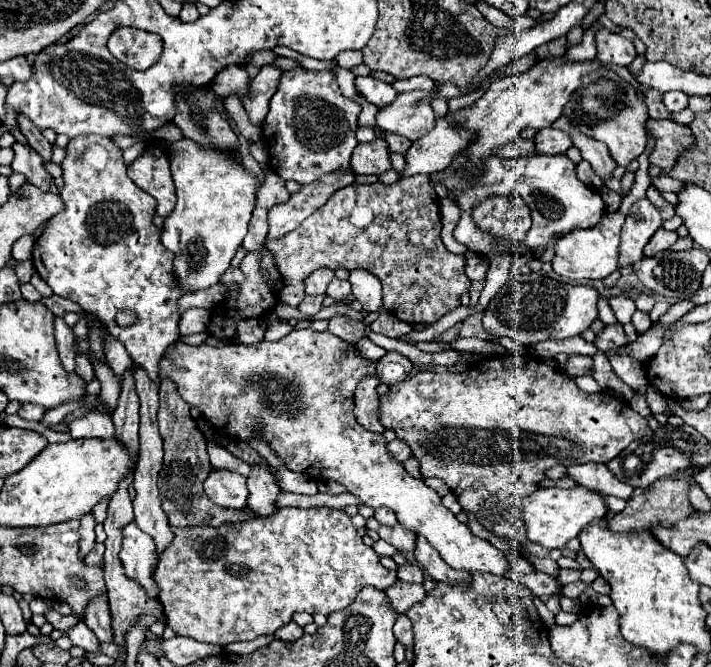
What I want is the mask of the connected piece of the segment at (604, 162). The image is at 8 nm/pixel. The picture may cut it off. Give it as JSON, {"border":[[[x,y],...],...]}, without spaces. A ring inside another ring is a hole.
{"border":[[[567,117],[557,119],[553,125],[555,125],[555,127],[559,127],[559,129],[563,129],[563,131],[571,137],[573,145],[581,151],[583,159],[591,163],[593,171],[595,171],[601,179],[605,179],[605,181],[607,181],[607,179],[611,179],[611,177],[613,177],[613,171],[615,171],[615,167],[617,167],[617,165],[615,165],[615,159],[609,155],[607,145],[603,145],[601,141],[591,139],[591,137],[587,137],[587,135],[579,133],[579,131],[575,131]]]}

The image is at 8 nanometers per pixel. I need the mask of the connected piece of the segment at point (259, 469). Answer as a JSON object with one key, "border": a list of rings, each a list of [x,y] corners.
{"border":[[[251,465],[247,485],[249,485],[247,507],[251,507],[259,517],[267,517],[275,513],[273,501],[281,489],[277,487],[273,473],[265,465]]]}

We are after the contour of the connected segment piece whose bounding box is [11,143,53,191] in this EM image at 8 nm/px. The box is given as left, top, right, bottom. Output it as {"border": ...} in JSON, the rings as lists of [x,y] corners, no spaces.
{"border":[[[15,143],[13,151],[15,151],[15,159],[11,163],[11,169],[15,173],[25,175],[27,183],[31,183],[43,191],[49,191],[53,177],[43,169],[43,159],[39,157],[39,153],[35,153],[31,147],[25,147],[21,143]]]}

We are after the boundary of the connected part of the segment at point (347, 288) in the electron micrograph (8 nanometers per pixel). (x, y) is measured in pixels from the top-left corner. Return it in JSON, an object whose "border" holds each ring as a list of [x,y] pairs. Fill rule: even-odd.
{"border":[[[333,279],[329,283],[329,289],[327,289],[327,295],[335,301],[345,301],[349,295],[351,295],[351,283],[349,281],[341,281],[341,279]]]}

